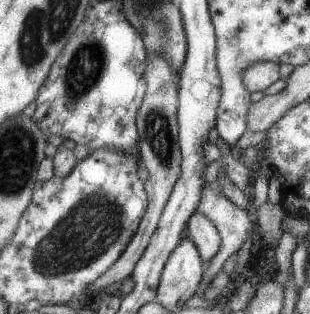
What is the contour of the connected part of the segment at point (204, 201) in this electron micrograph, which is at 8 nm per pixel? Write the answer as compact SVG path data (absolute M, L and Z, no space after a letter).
M207 182L203 185L203 188L201 188L201 198L199 198L199 204L197 204L196 211L213 222L221 237L219 250L217 250L212 260L209 260L207 264L204 264L201 280L196 288L196 294L199 295L203 293L203 288L205 288L207 284L210 284L211 280L213 280L215 274L222 268L222 264L228 257L240 248L247 237L251 238L251 234L256 230L256 226L255 223L249 220L249 216L247 216L243 208L235 206L233 202L229 202L229 200L223 196L223 193L219 194L219 192L215 190L215 187Z

